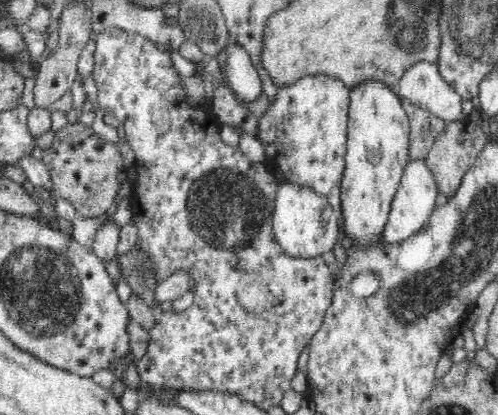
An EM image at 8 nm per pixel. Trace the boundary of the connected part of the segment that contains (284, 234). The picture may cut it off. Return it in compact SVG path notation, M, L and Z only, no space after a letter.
M288 181L277 188L272 217L273 235L280 248L292 259L309 259L332 251L339 237L341 223L338 217L329 200L311 188Z

